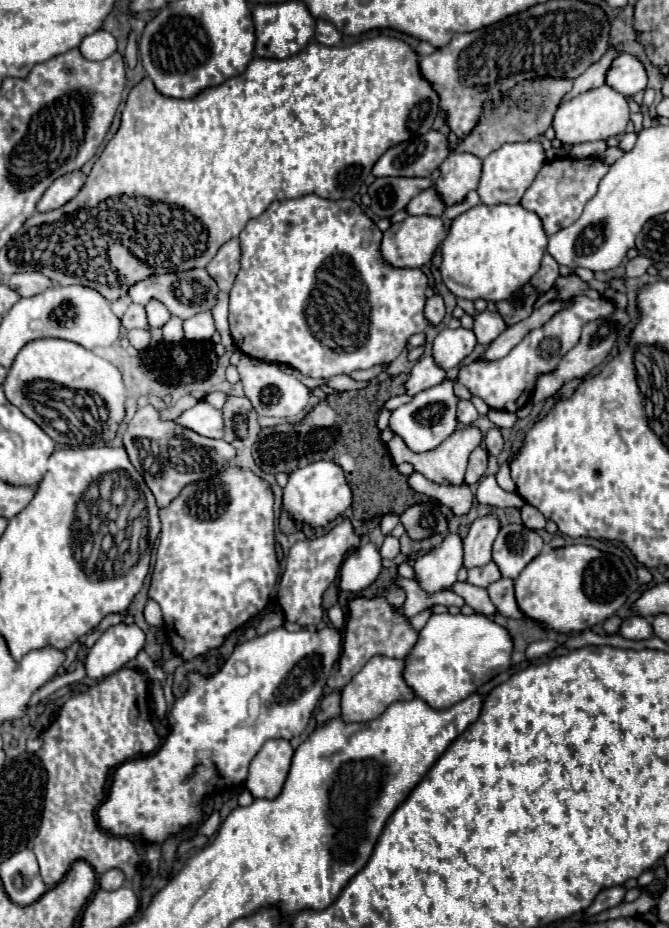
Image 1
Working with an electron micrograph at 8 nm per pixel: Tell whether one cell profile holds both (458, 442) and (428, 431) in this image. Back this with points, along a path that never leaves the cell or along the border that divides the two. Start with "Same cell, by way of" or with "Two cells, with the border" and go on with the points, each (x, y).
Two cells, with the border (395, 435), (399, 436), (412, 452), (421, 454), (438, 448), (460, 426)

